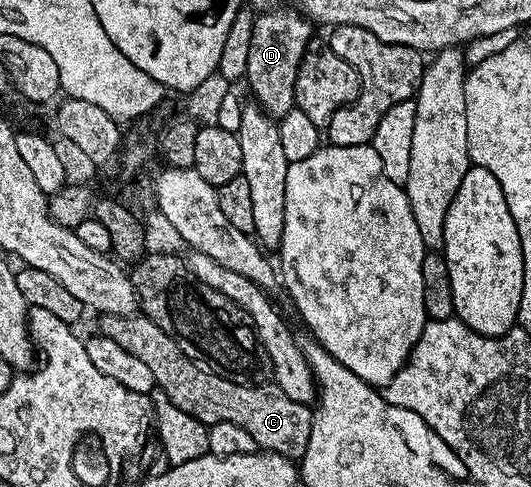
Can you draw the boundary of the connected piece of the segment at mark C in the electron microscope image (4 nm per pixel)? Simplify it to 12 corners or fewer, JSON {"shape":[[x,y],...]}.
{"shape":[[141,312],[98,333],[153,371],[208,428],[241,424],[260,451],[309,448],[313,410],[274,384],[246,386],[185,356]]}

